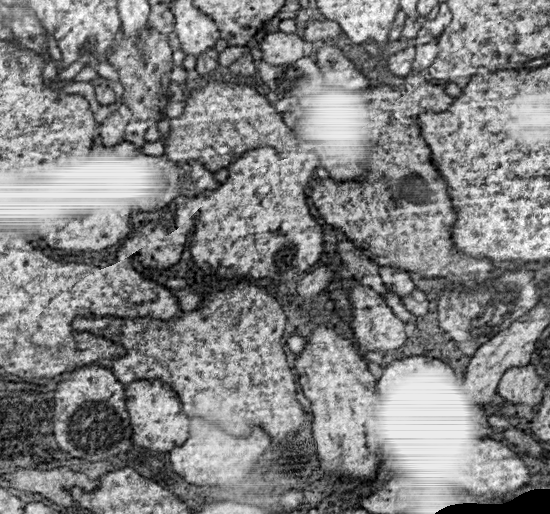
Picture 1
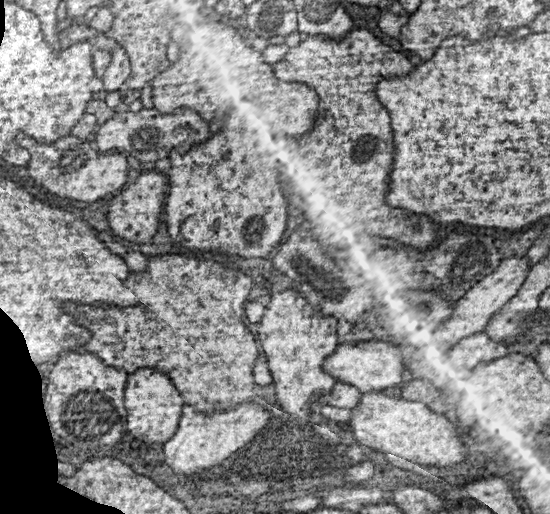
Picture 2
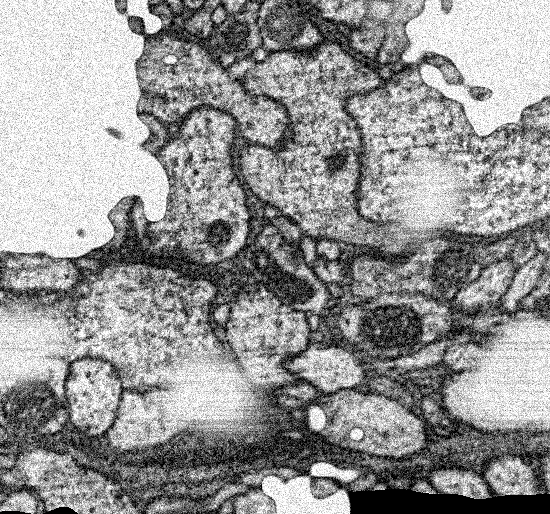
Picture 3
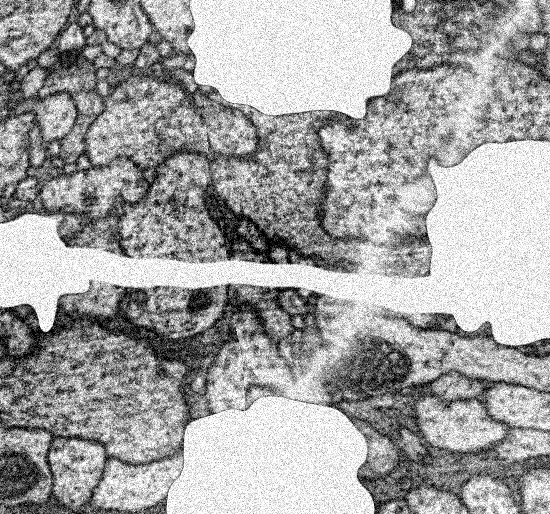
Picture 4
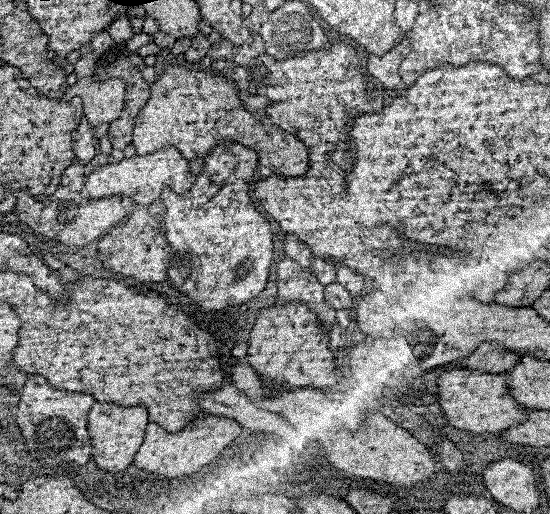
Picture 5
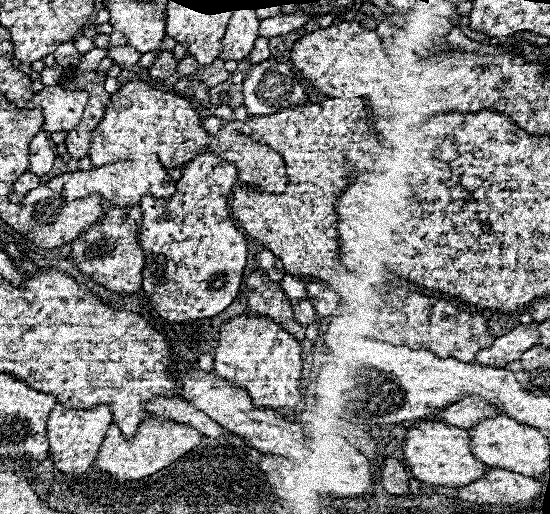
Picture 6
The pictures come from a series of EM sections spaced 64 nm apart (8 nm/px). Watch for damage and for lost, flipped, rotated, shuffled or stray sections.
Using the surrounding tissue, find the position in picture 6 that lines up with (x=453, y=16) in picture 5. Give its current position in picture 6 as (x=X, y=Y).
(x=466, y=63)

